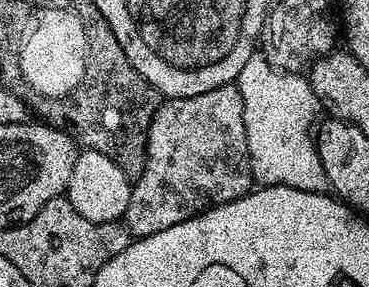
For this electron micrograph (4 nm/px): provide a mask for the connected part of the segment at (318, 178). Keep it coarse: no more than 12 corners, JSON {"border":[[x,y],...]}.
{"border":[[252,54],[237,81],[251,175],[323,192],[321,101]]}

